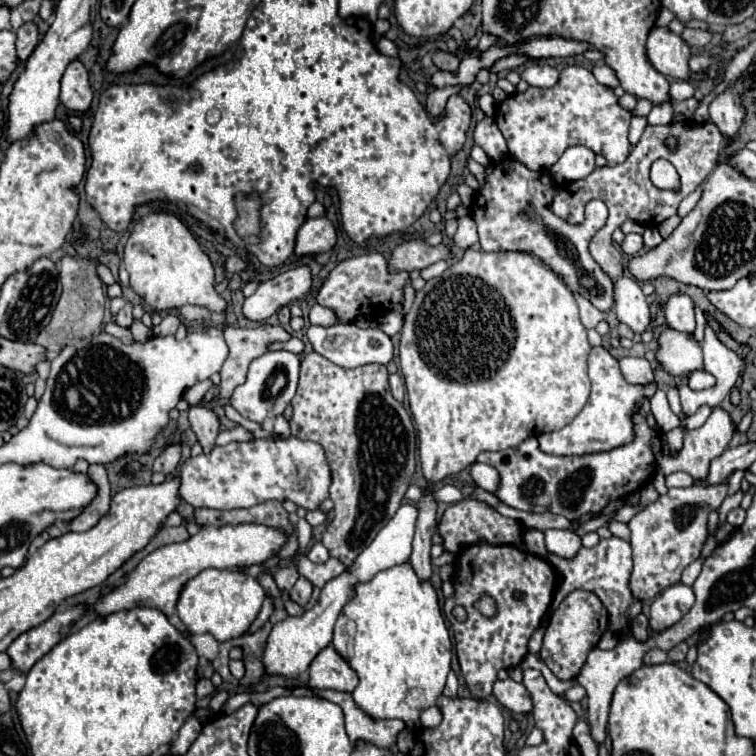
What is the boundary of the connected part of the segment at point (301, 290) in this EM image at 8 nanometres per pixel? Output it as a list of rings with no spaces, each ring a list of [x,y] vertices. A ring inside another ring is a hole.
[[[309,266],[291,268],[267,282],[261,282],[257,292],[243,304],[243,314],[249,320],[265,320],[275,314],[281,306],[293,300],[301,300],[311,290]]]

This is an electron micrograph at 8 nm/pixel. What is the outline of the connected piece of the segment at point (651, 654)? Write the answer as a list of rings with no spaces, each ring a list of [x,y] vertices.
[[[651,648],[643,658],[643,664],[663,664],[663,662],[667,662],[667,654],[659,648]]]

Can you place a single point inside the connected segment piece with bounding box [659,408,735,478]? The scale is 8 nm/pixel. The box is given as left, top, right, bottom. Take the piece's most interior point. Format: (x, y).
(700, 446)

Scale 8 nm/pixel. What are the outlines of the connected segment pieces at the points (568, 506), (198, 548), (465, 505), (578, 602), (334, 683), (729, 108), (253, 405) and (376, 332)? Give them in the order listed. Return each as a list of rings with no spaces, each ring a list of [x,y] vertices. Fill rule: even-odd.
[[[639,406],[633,412],[631,424],[633,424],[635,438],[629,444],[623,444],[623,446],[607,450],[607,452],[595,452],[595,454],[587,454],[587,456],[553,456],[553,454],[541,452],[537,438],[531,436],[515,448],[507,448],[507,450],[499,450],[499,452],[481,452],[477,456],[477,462],[491,464],[493,468],[499,470],[501,486],[495,492],[495,496],[511,508],[525,510],[525,512],[547,512],[547,510],[551,510],[553,514],[561,514],[567,520],[577,520],[583,514],[595,514],[597,516],[597,514],[603,512],[603,508],[609,502],[621,500],[621,498],[641,490],[645,486],[645,482],[655,476],[657,460],[655,460],[655,454],[651,450],[651,440],[657,436],[657,432],[647,424],[647,414],[645,414],[643,406]]]
[[[237,524],[237,526],[203,526],[195,536],[191,536],[185,542],[167,544],[151,554],[147,554],[129,574],[127,580],[115,586],[111,592],[101,594],[97,602],[89,608],[95,616],[107,616],[119,610],[129,610],[135,606],[147,606],[161,610],[167,618],[175,614],[175,604],[181,594],[181,586],[193,576],[197,576],[201,570],[207,568],[239,568],[239,566],[251,566],[261,564],[273,554],[281,550],[281,546],[287,542],[287,536],[283,530],[261,526],[261,524]]]
[[[465,498],[461,502],[451,504],[445,510],[441,522],[437,524],[437,530],[443,538],[445,552],[453,552],[453,554],[463,550],[469,542],[477,542],[477,540],[487,540],[493,544],[511,544],[511,546],[523,544],[523,524],[519,520],[505,518],[495,508],[491,508],[489,504],[473,500],[473,498]]]
[[[573,590],[551,616],[551,622],[543,638],[545,644],[539,652],[541,660],[559,680],[573,680],[579,674],[581,666],[585,664],[589,650],[597,646],[601,634],[607,630],[607,622],[609,622],[609,614],[593,592]]]
[[[327,646],[311,662],[311,666],[309,666],[309,684],[307,686],[313,688],[313,690],[351,692],[357,686],[357,674],[333,650],[333,646]]]
[[[747,78],[745,82],[735,82],[731,84],[723,94],[719,94],[711,106],[709,106],[709,112],[711,112],[711,122],[721,130],[721,134],[725,136],[735,136],[739,126],[743,124],[743,116],[745,116],[745,110],[741,108],[741,100],[739,100],[739,94],[745,92],[745,88],[751,84],[751,80]]]
[[[277,350],[277,352],[265,352],[263,356],[259,356],[259,358],[255,358],[253,362],[251,362],[251,366],[249,366],[249,372],[247,372],[247,380],[245,380],[245,384],[241,384],[241,386],[237,386],[235,388],[235,392],[233,392],[233,396],[229,398],[229,404],[241,414],[241,416],[245,416],[245,418],[249,418],[249,420],[253,420],[253,422],[263,422],[265,418],[275,418],[275,416],[281,416],[283,414],[283,410],[287,408],[287,404],[291,402],[291,398],[293,398],[293,394],[295,394],[295,388],[297,388],[297,378],[299,378],[299,358],[297,358],[297,354],[293,354],[293,352],[287,352],[287,350]],[[279,372],[283,372],[285,374],[285,386],[279,390],[279,392],[271,392],[269,394],[269,398],[265,398],[265,390],[267,390],[267,386],[269,386],[269,382],[271,382],[271,378],[273,376],[277,376]]]
[[[333,324],[333,326],[309,326],[307,338],[313,350],[327,360],[343,366],[343,368],[357,368],[365,364],[389,364],[393,358],[393,342],[391,338],[379,328],[359,328],[355,324]]]

